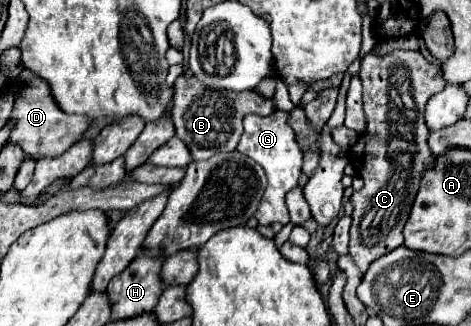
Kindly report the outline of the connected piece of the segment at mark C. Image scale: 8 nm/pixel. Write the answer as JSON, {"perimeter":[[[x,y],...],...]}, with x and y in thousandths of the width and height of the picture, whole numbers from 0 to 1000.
{"perimeter":[[[839,150],[826,169],[779,163],[762,218],[771,255],[775,408],[745,445],[749,512],[771,549],[771,580],[749,592],[749,690],[741,782],[775,837],[788,801],[856,752],[856,696],[877,635],[902,518],[919,518],[919,475],[907,451],[911,396],[902,383],[902,322],[911,298],[945,267],[936,212],[907,193],[890,156]]]}

